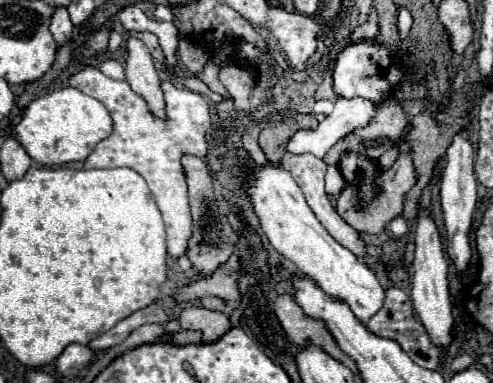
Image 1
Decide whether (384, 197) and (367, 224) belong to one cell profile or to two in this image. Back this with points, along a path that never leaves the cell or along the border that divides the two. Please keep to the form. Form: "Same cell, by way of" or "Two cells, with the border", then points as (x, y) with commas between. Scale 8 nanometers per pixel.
Same cell, by way of (376, 212)

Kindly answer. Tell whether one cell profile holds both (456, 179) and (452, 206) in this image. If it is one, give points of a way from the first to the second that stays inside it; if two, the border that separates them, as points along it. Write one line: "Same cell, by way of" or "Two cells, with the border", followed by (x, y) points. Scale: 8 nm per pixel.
Same cell, by way of (452, 193)

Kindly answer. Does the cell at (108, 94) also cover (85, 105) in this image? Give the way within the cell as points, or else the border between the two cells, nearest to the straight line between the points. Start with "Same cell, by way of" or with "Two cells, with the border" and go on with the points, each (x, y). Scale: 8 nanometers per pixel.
Two cells, with the border (70, 87), (77, 88), (83, 94), (96, 98), (109, 111), (113, 119), (113, 131), (110, 136), (107, 136), (102, 141)

